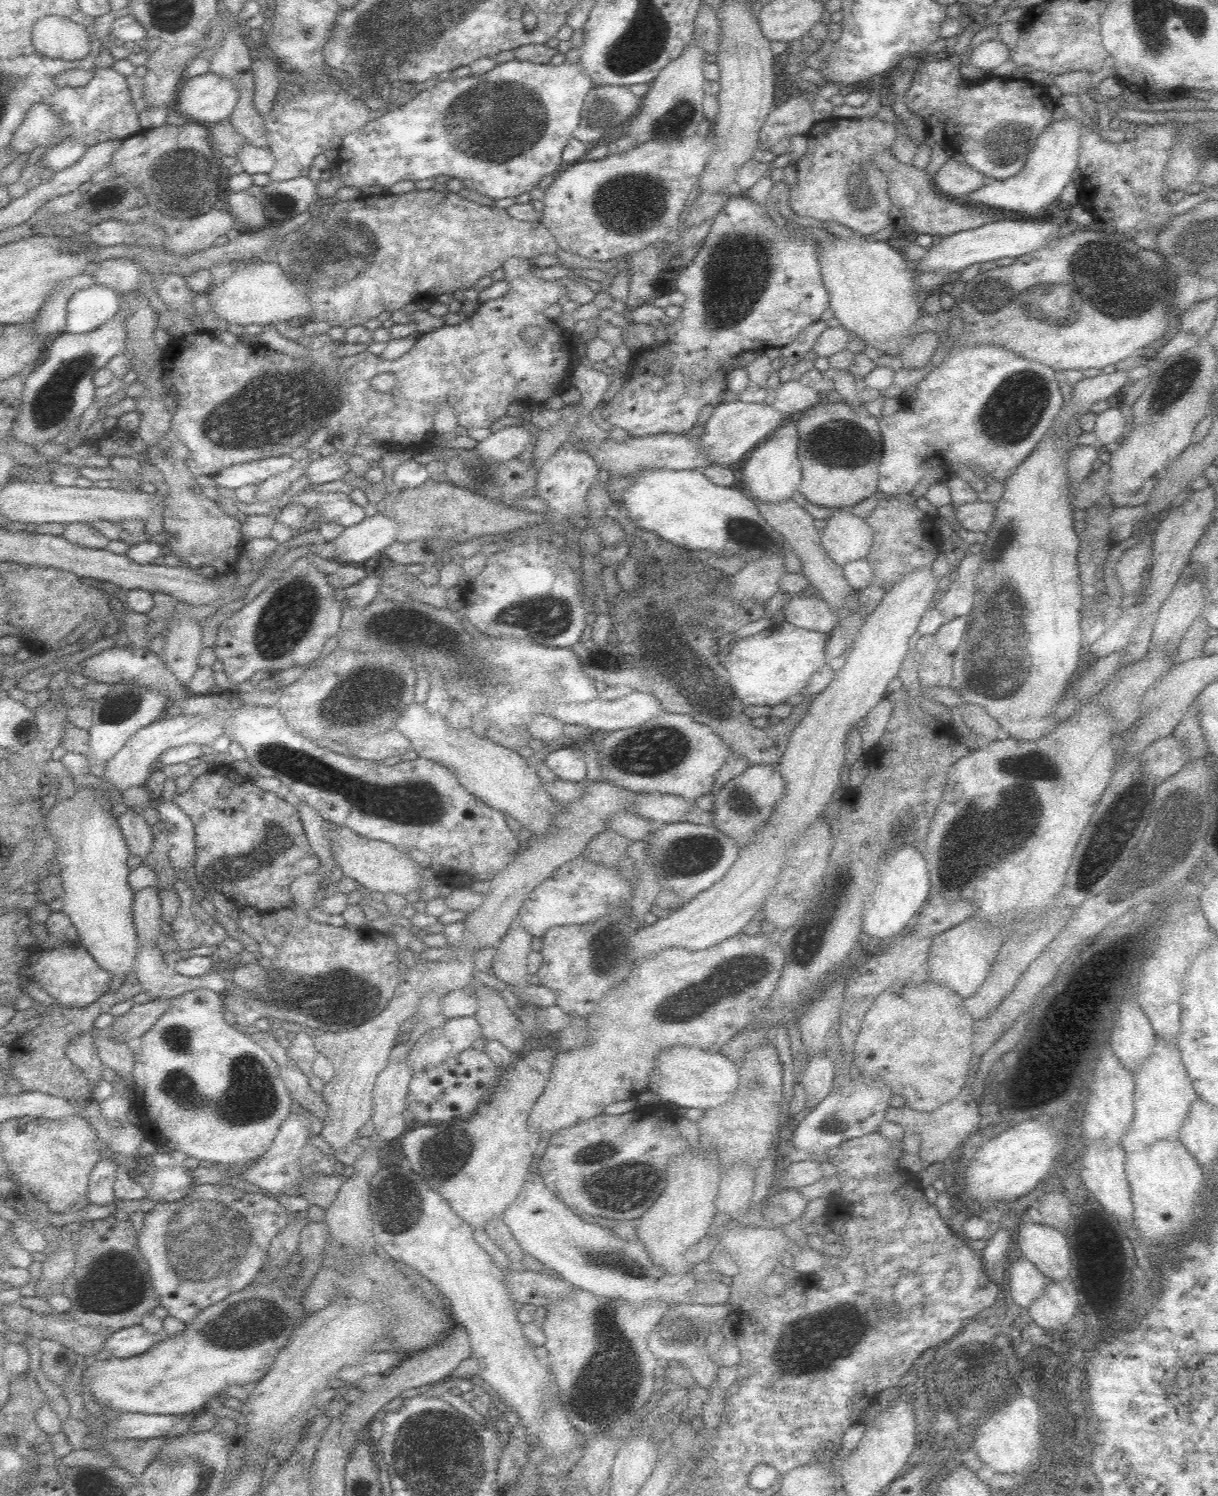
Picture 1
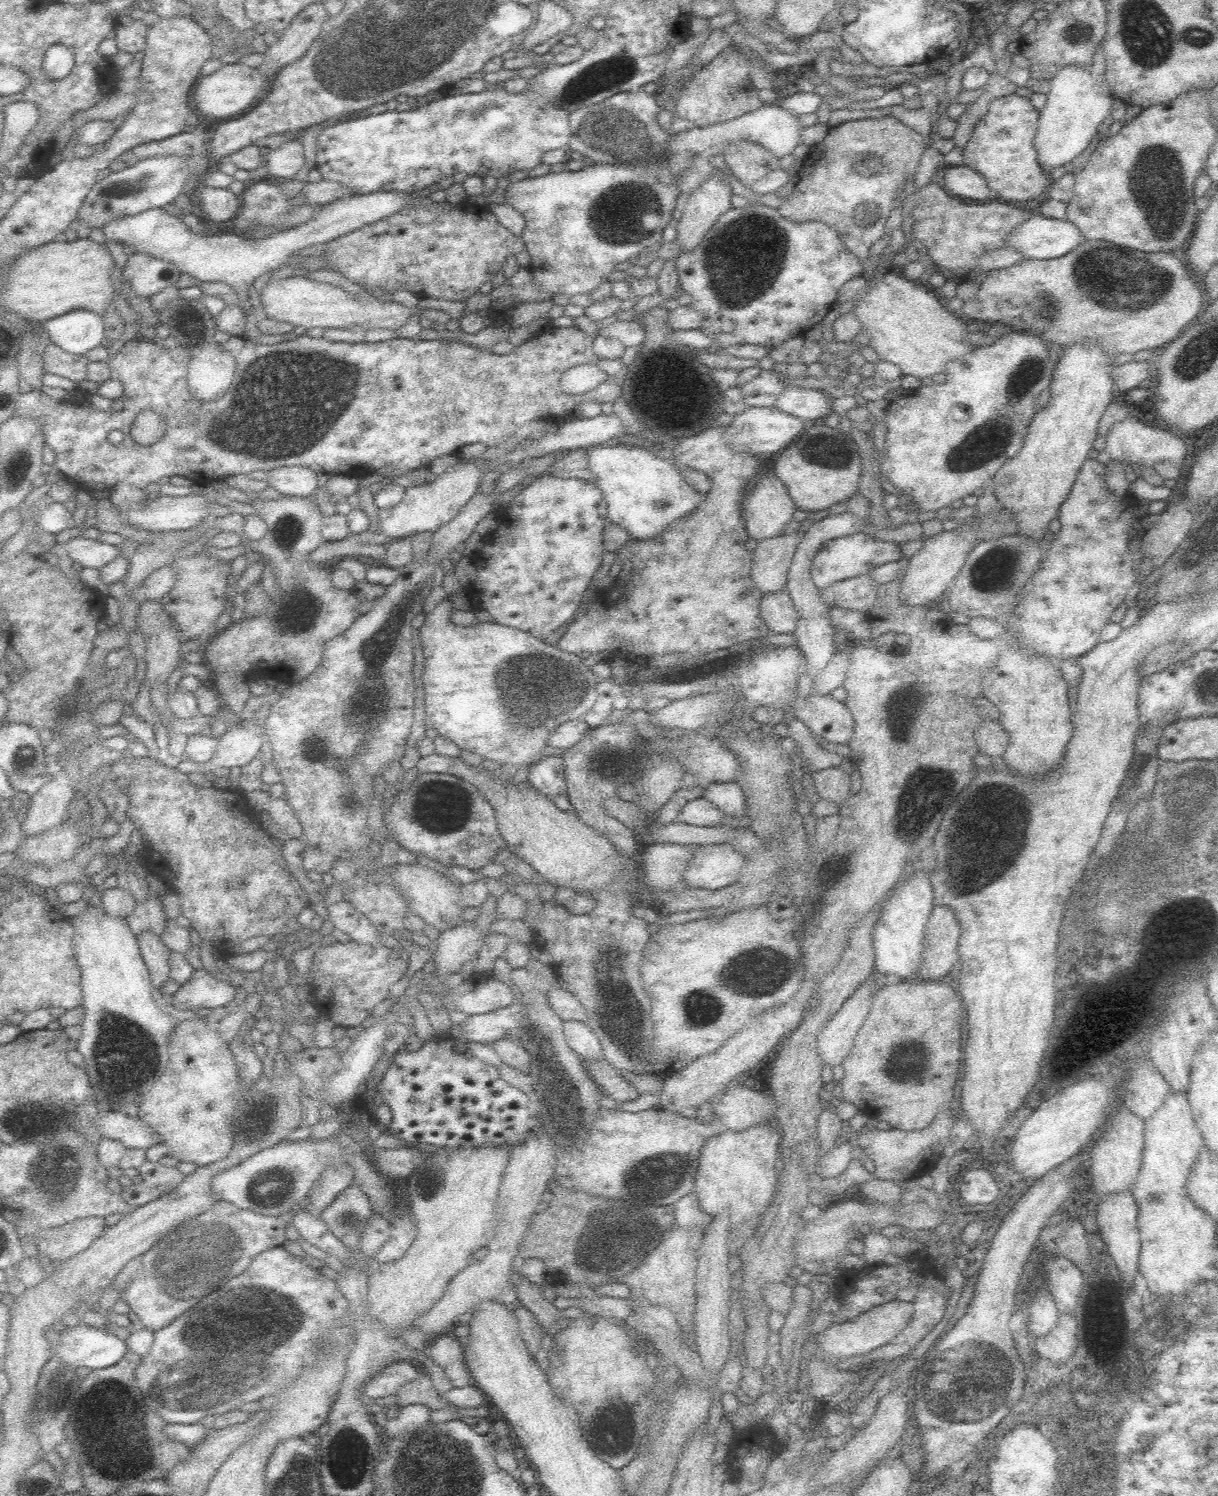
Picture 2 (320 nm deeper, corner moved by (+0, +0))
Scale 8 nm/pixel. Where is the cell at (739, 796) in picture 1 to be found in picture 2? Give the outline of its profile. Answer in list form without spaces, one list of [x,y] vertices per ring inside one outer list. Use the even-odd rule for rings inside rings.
[[[736,781],[705,783],[705,790],[701,797],[716,806],[731,822],[747,825],[745,795]]]

